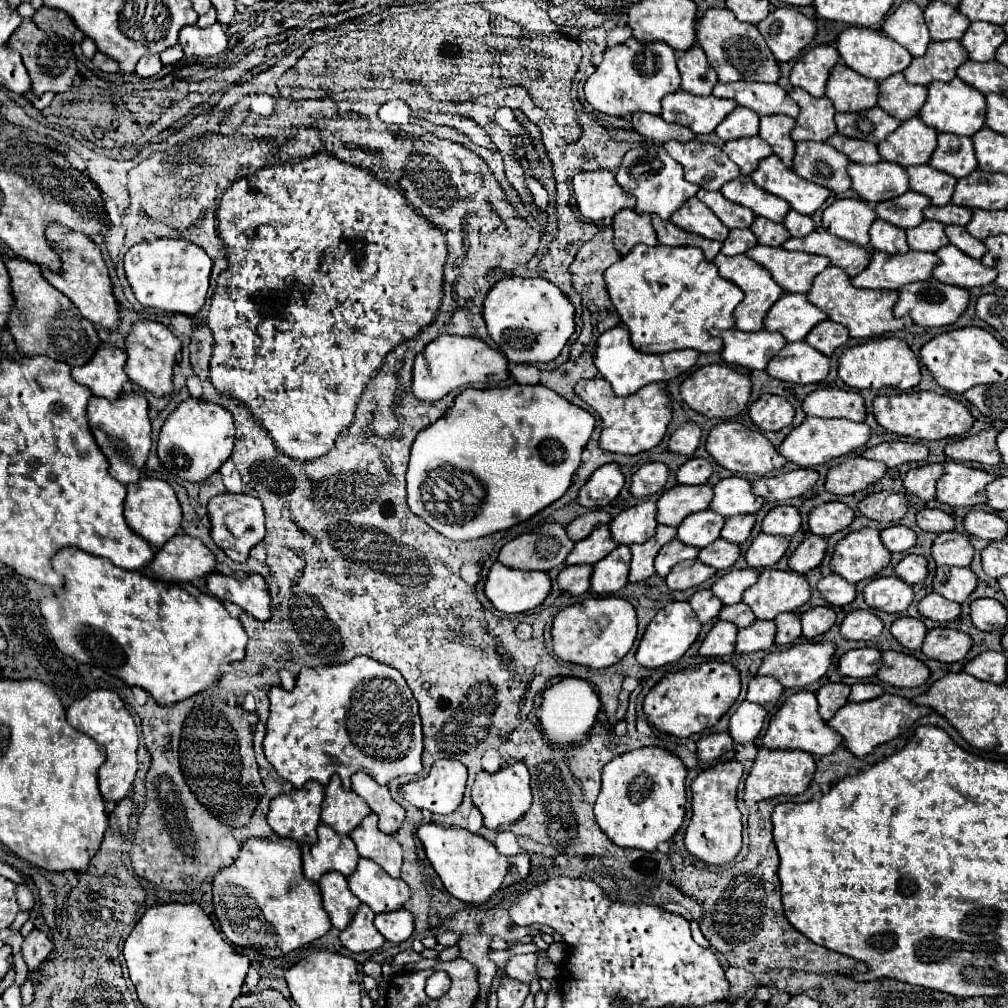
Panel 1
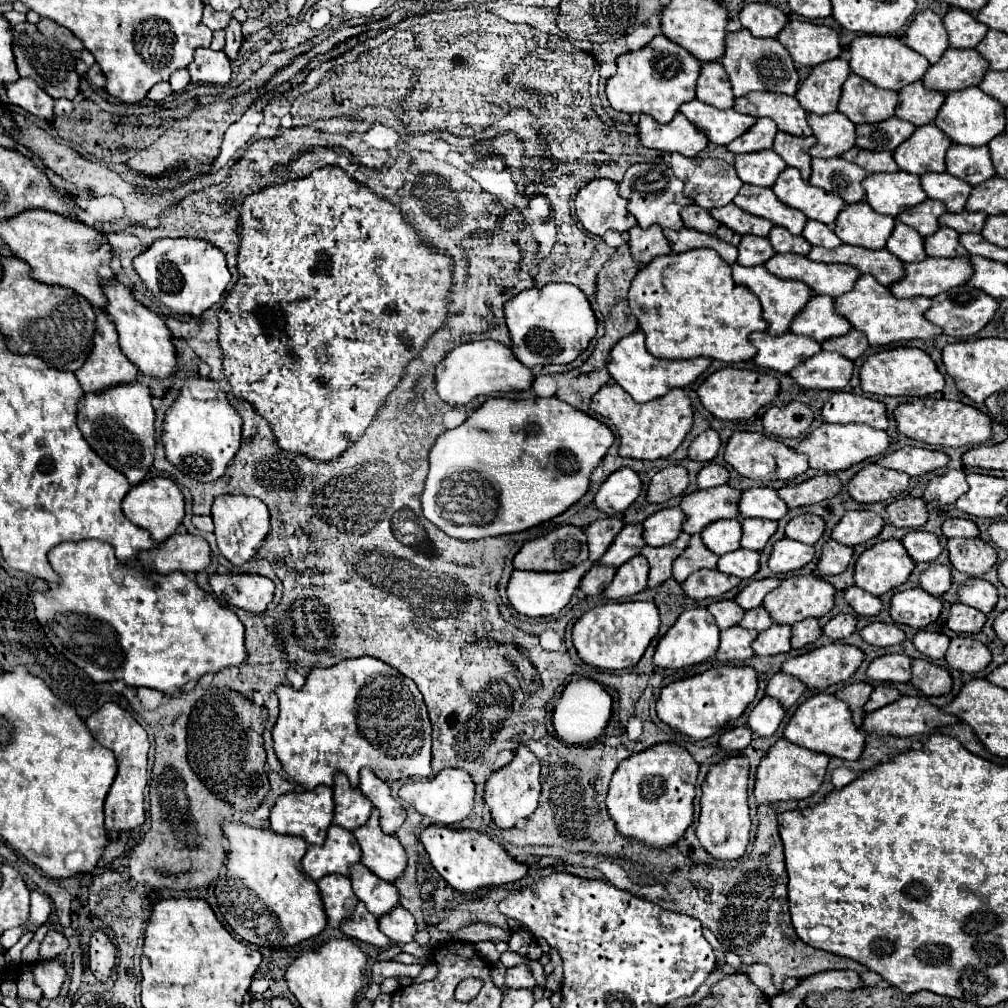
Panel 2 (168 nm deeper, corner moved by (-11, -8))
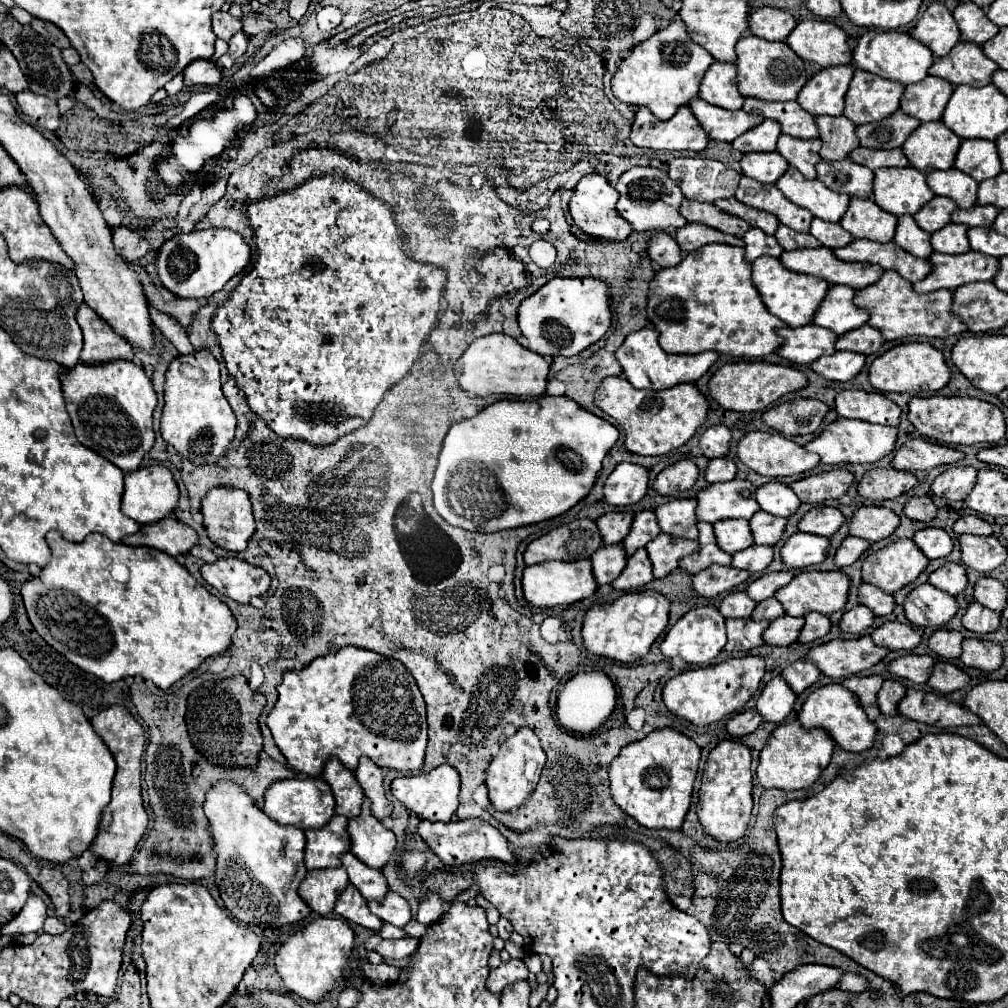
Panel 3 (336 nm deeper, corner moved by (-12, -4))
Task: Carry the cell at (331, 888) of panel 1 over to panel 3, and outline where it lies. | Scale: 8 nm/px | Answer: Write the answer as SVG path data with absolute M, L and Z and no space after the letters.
M325 868L325 870L309 870L303 884L299 886L301 898L311 906L311 910L319 916L327 916L333 912L339 894L347 888L349 878L343 868Z

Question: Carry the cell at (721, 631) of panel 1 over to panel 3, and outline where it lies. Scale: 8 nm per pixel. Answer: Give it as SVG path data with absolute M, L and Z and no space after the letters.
M727 620L727 652L749 652L763 644L761 634L769 622L755 620Z

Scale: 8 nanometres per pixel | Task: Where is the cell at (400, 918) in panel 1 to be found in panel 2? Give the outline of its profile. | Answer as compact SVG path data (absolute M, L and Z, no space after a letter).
M396 906L390 914L378 918L378 926L392 942L412 942L416 934L414 916L402 906Z

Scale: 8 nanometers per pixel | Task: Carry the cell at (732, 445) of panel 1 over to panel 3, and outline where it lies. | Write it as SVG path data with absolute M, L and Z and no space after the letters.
M749 432L745 434L737 444L737 458L749 466L753 472L769 478L781 478L781 476L793 476L807 470L813 470L819 464L819 456L805 452L803 446L795 444L793 440L781 436L781 434L769 434L769 432Z

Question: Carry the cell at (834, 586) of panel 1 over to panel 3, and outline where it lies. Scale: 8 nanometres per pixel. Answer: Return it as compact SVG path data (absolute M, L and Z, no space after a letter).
M861 584L857 590L857 598L859 598L859 604L865 604L875 616L887 616L895 608L893 596L871 584Z

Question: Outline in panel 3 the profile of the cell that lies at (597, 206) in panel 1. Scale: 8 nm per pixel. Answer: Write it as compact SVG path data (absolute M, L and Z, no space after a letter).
M587 174L575 186L573 198L569 202L569 210L571 210L575 224L585 234L589 234L593 238L601 238L601 240L625 240L631 234L631 224L619 216L619 212L615 208L617 200L619 200L619 192L609 184L609 180L605 176Z

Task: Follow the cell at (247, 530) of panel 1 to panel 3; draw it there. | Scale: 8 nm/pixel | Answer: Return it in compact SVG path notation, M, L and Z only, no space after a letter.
M215 488L209 490L201 502L201 512L205 516L205 528L219 548L229 552L243 552L247 548L249 538L255 532L255 520L253 520L253 504L247 492L239 488Z

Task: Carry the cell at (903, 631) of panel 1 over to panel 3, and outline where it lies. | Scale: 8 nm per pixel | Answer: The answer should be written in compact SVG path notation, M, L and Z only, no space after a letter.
M935 630L929 638L929 648L939 654L941 658L957 658L961 650L963 636L961 632L951 632L951 630Z

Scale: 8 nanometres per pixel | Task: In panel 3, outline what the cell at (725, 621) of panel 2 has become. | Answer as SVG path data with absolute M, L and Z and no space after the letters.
M733 592L721 600L717 610L723 618L749 618L755 602L745 592Z

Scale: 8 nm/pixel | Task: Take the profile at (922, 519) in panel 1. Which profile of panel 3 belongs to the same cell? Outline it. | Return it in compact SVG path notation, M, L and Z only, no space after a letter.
M967 514L967 516L961 516L955 526L953 526L953 532L955 534L977 534L977 536L989 536L993 532L991 524L979 516L973 516L973 514Z

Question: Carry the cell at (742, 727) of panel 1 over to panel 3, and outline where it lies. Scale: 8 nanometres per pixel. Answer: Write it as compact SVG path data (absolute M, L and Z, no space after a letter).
M781 676L773 678L757 698L757 712L765 722L783 722L795 704L795 692L789 690L787 682L781 680Z

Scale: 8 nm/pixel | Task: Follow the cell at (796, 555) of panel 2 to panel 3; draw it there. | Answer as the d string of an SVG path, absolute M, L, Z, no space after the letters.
M797 532L781 548L781 560L789 570L803 570L807 566L823 562L827 548L829 538Z

